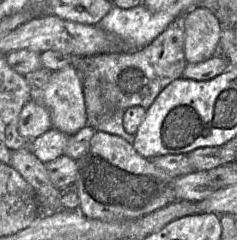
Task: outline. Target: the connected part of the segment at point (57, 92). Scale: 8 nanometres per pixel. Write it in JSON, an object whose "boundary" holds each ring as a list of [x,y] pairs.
{"boundary":[[[74,65],[53,71],[48,83],[40,90],[32,90],[32,101],[41,103],[49,112],[52,126],[69,136],[75,135],[87,126],[87,112],[82,81]]]}

